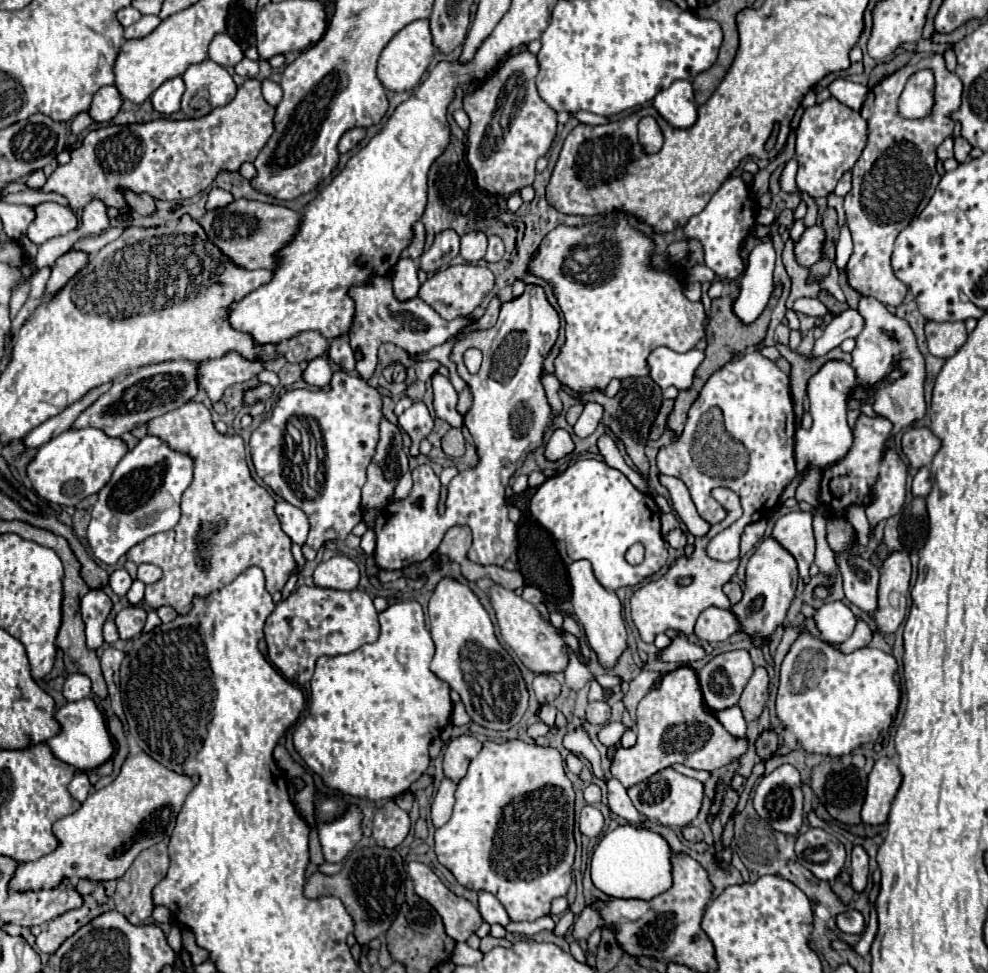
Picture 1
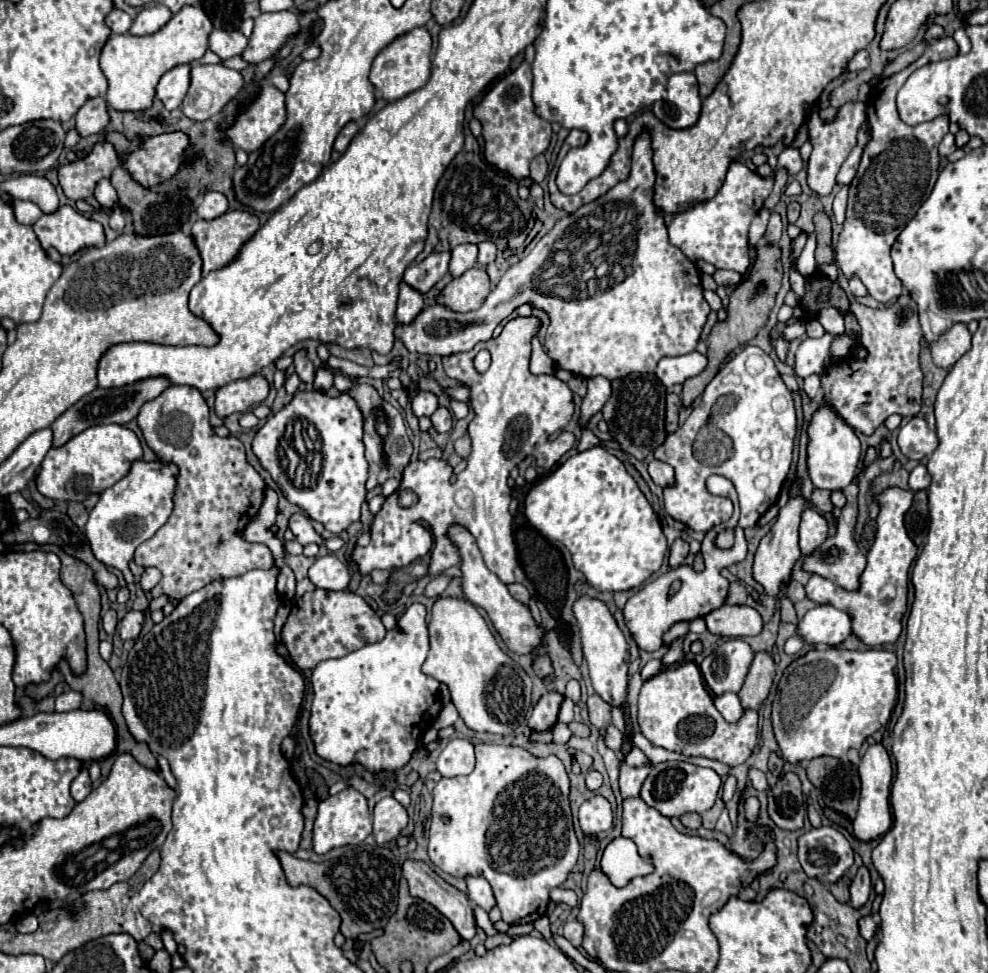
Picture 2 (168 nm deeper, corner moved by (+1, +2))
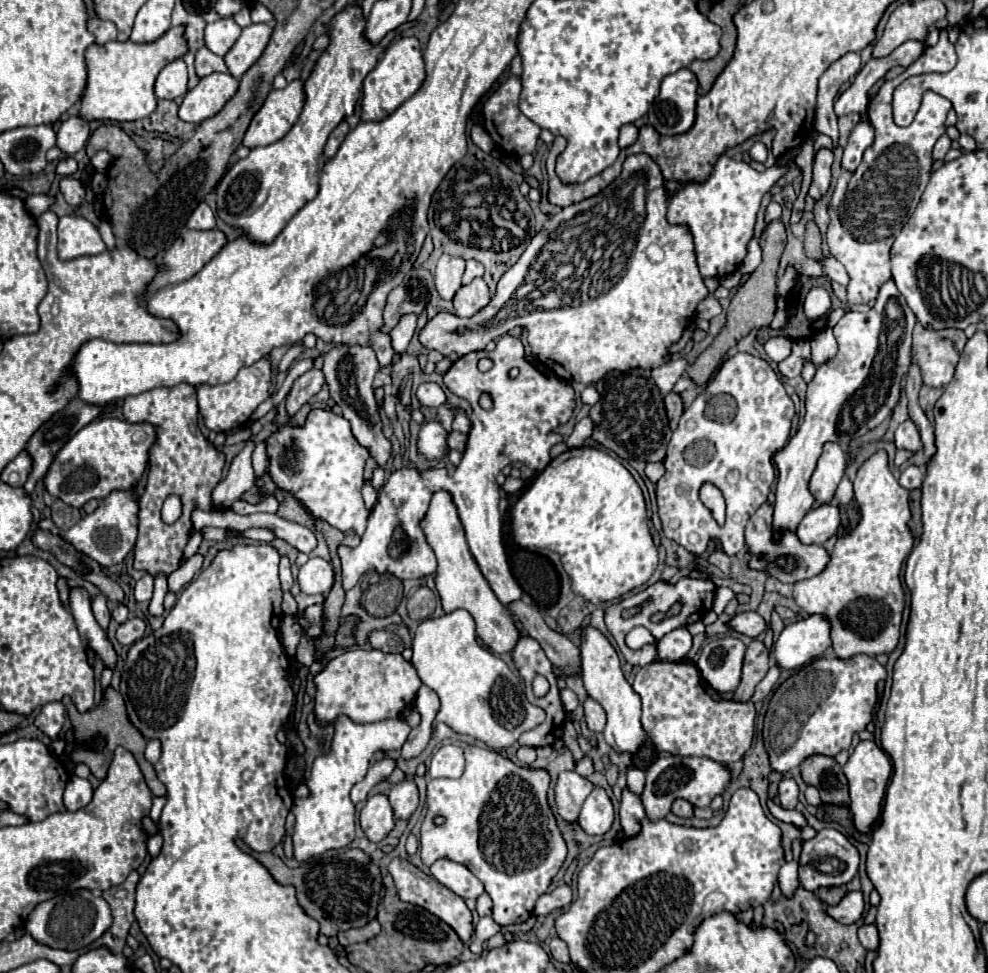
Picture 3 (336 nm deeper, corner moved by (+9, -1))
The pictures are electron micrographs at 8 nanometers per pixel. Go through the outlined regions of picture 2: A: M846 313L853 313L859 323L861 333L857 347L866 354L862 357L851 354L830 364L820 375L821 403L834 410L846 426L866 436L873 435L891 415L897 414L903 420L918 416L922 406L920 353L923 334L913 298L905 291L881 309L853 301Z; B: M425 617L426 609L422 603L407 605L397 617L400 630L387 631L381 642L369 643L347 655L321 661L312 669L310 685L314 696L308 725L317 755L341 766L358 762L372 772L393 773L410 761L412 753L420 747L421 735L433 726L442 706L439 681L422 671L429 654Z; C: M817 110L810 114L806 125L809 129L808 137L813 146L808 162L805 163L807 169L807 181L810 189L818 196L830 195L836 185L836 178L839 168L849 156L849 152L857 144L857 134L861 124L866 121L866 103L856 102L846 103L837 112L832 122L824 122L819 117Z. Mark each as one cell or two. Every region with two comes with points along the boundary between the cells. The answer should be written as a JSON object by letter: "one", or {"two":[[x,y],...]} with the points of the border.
{"A":"one","B":"one","C":"one"}

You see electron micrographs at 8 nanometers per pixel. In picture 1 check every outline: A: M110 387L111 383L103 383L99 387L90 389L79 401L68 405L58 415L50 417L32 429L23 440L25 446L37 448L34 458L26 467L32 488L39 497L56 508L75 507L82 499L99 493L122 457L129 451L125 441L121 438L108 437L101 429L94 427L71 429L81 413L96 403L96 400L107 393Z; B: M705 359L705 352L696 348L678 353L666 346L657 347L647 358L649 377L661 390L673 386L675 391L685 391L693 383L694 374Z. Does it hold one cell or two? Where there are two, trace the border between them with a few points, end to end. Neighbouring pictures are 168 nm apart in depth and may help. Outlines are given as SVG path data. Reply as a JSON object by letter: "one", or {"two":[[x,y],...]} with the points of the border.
{"A":{"two":[[70,428],[53,437],[36,447]]},"B":"one"}

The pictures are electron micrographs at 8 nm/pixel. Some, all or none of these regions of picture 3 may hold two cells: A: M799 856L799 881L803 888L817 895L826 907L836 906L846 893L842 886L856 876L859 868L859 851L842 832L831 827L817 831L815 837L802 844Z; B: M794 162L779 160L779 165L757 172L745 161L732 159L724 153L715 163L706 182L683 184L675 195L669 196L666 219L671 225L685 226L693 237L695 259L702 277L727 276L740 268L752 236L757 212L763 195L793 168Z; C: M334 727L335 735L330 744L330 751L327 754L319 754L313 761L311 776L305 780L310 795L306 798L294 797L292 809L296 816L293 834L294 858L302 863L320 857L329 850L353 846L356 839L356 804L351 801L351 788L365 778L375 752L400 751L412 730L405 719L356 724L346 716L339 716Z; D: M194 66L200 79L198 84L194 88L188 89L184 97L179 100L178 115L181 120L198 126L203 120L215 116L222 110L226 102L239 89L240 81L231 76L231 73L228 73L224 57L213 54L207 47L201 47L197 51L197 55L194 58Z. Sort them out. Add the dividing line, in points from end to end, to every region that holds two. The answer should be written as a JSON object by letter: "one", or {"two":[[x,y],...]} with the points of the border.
{"A":{"two":[[841,887],[822,886],[814,893]]},"B":"one","C":"one","D":{"two":[[227,73],[217,71],[200,77]]}}

